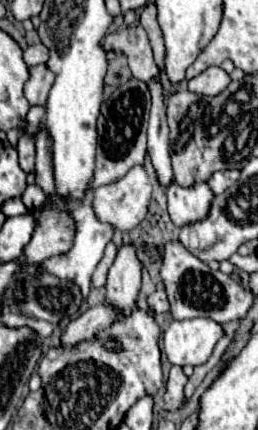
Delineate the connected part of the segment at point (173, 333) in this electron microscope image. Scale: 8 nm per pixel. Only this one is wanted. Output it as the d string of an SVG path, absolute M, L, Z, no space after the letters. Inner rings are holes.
M213 319L173 321L163 333L163 351L171 365L203 365L223 337L223 327Z

